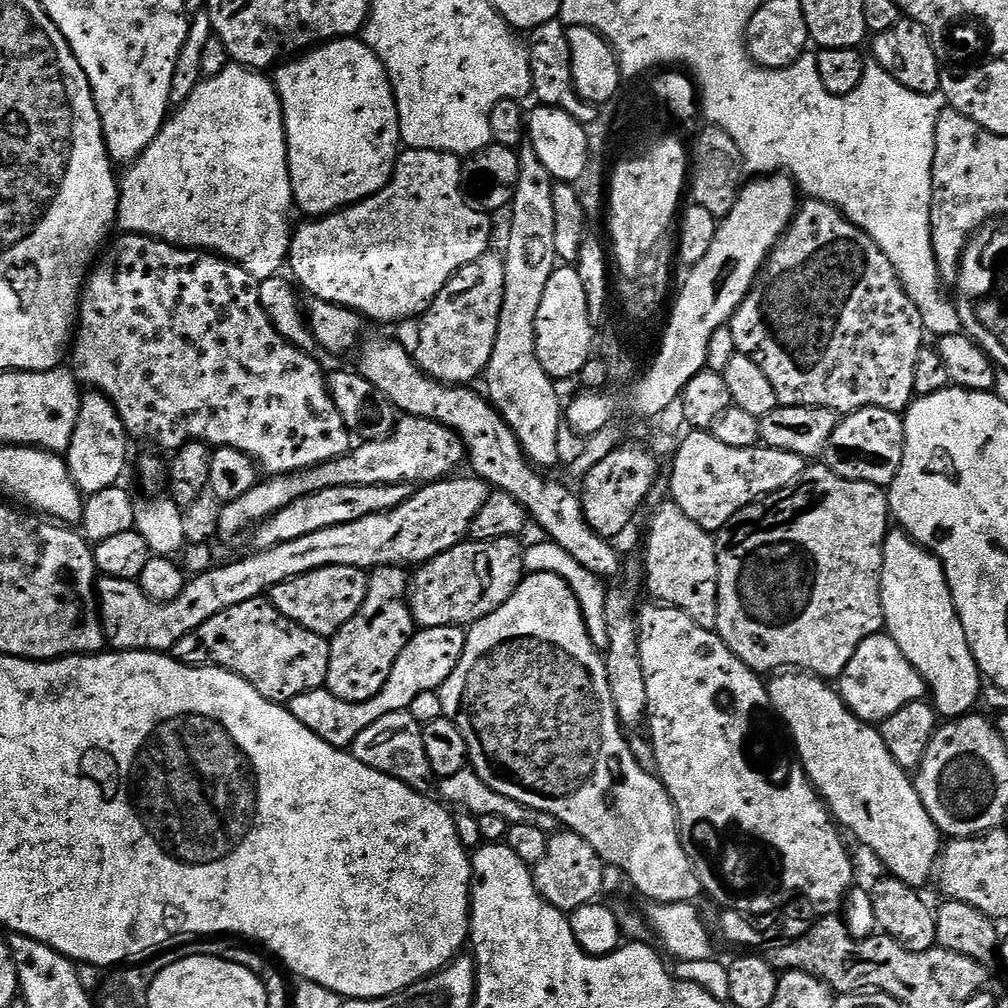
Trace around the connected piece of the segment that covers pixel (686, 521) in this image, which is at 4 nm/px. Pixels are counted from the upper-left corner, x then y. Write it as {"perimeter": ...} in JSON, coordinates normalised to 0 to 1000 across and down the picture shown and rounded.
{"perimeter":[[[660,498],[650,505],[639,536],[637,563],[648,596],[672,603],[692,621],[709,624],[712,601],[712,558],[707,529],[696,526],[688,514],[681,514],[672,500]]]}

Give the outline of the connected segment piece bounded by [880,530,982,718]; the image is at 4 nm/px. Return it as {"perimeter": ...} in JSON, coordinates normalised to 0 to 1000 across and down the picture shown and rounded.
{"perimeter":[[[896,526],[882,527],[881,533],[877,536],[877,557],[875,558],[875,569],[873,570],[873,588],[875,589],[875,605],[877,606],[877,623],[880,630],[887,633],[887,637],[891,637],[891,645],[895,645],[895,649],[899,649],[899,653],[903,657],[903,661],[907,661],[907,665],[911,665],[911,669],[917,675],[917,682],[923,688],[923,697],[930,707],[937,712],[951,712],[961,709],[965,705],[964,702],[968,698],[968,693],[973,693],[974,683],[972,687],[972,679],[974,680],[974,668],[972,662],[968,660],[966,649],[962,645],[962,641],[958,637],[958,625],[954,625],[954,617],[950,613],[950,605],[946,601],[946,593],[942,581],[938,577],[938,569],[937,563],[934,562],[932,556],[925,549],[920,548],[913,540],[908,540]]]}

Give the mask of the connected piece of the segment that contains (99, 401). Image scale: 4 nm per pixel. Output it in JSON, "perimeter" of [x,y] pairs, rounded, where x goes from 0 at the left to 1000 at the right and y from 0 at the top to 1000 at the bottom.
{"perimeter":[[[94,387],[84,388],[79,395],[77,419],[65,449],[67,465],[80,489],[90,490],[120,479],[119,471],[127,460],[127,439],[127,428],[109,395]]]}

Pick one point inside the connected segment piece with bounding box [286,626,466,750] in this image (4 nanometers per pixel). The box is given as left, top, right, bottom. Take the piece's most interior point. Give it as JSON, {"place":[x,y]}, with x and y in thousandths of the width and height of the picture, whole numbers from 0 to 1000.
{"place":[427,651]}

